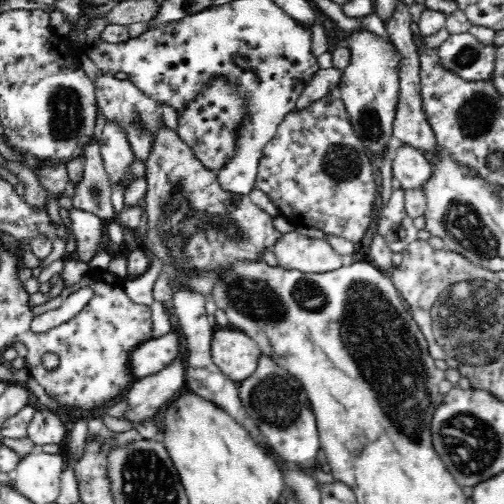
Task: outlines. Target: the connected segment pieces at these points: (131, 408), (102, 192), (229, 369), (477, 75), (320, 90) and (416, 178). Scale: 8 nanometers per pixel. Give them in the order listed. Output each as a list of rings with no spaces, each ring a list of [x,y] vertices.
[[[184,356],[156,374],[137,379],[124,394],[128,408],[122,414],[124,422],[142,422],[160,413],[162,406],[172,401],[178,390],[185,388]]]
[[[95,137],[86,147],[82,163],[83,177],[72,197],[73,209],[88,212],[105,224],[114,221],[118,213],[110,198],[112,181],[106,172],[99,141]]]
[[[217,328],[213,335],[211,357],[215,365],[234,382],[250,378],[257,369],[261,353],[255,343],[240,331]]]
[[[470,33],[449,35],[434,52],[439,67],[467,83],[491,80],[494,45],[483,45]]]
[[[326,68],[326,70],[318,70],[314,74],[310,84],[304,88],[303,93],[299,96],[292,113],[299,110],[308,108],[311,104],[314,104],[318,99],[324,98],[326,95],[335,92],[343,77],[344,69]]]
[[[399,144],[393,160],[393,176],[398,178],[404,189],[422,189],[433,175],[433,164],[420,150]]]

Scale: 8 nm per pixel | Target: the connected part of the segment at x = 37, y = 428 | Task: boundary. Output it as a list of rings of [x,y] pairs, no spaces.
[[[46,409],[36,412],[30,422],[28,436],[37,447],[43,444],[60,444],[69,437],[67,422]]]

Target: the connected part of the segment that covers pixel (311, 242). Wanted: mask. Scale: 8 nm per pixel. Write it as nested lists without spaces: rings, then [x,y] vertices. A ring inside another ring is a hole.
[[[295,232],[281,234],[272,251],[278,265],[302,272],[329,272],[343,266],[340,255],[326,239],[316,240]]]

